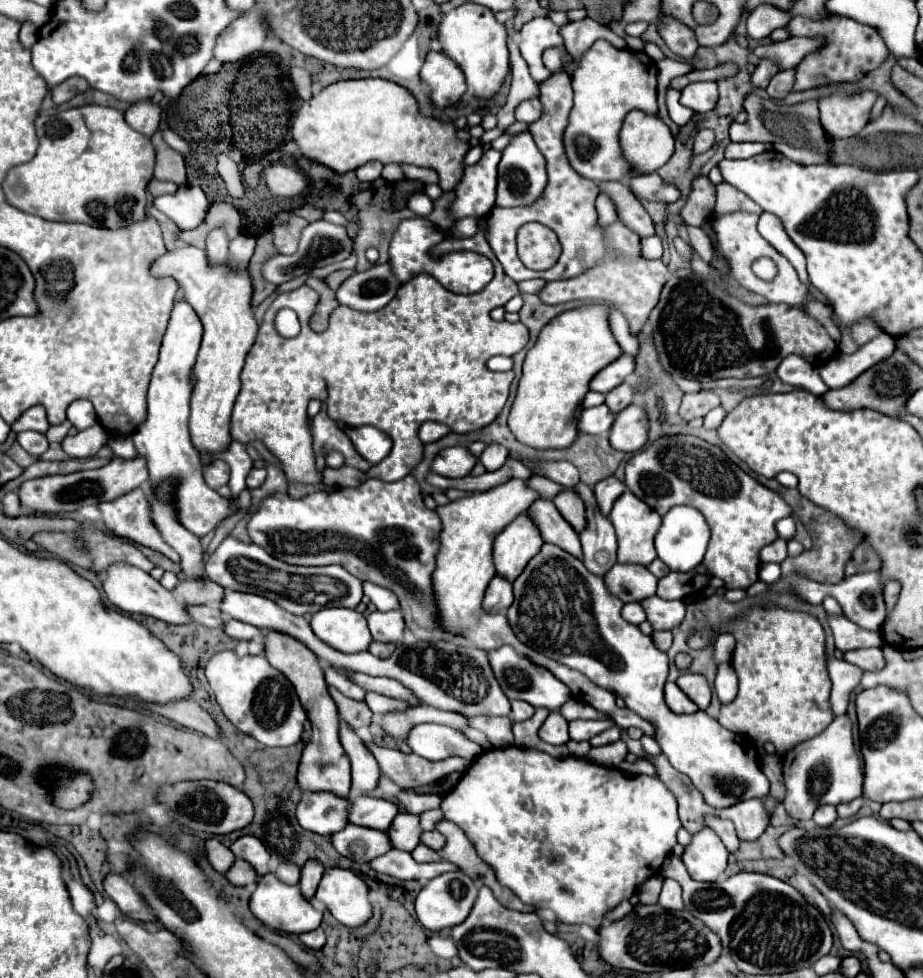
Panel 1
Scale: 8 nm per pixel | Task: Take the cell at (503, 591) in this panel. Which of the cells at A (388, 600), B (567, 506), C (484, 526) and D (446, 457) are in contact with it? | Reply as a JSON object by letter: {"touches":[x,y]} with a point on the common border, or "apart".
{"A":"apart","B":"apart","C":{"touches":[482,600]},"D":"apart"}

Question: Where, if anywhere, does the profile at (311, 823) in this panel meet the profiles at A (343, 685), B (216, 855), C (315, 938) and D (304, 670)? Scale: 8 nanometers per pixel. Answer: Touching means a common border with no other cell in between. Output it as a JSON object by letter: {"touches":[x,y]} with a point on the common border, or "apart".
{"A":"apart","B":"apart","C":"apart","D":{"touches":[326,791]}}

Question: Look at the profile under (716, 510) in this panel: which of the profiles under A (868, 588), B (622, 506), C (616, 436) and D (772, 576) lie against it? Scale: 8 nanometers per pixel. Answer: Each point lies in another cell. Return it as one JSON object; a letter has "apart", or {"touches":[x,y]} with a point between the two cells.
{"A":{"touches":[752,584]},"B":{"touches":[644,502]},"C":{"touches":[641,449]},"D":{"touches":[759,571]}}

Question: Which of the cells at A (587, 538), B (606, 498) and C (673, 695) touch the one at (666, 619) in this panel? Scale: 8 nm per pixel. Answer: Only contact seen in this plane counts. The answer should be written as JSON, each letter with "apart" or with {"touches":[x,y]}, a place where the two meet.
{"A":"apart","B":"apart","C":"apart"}

